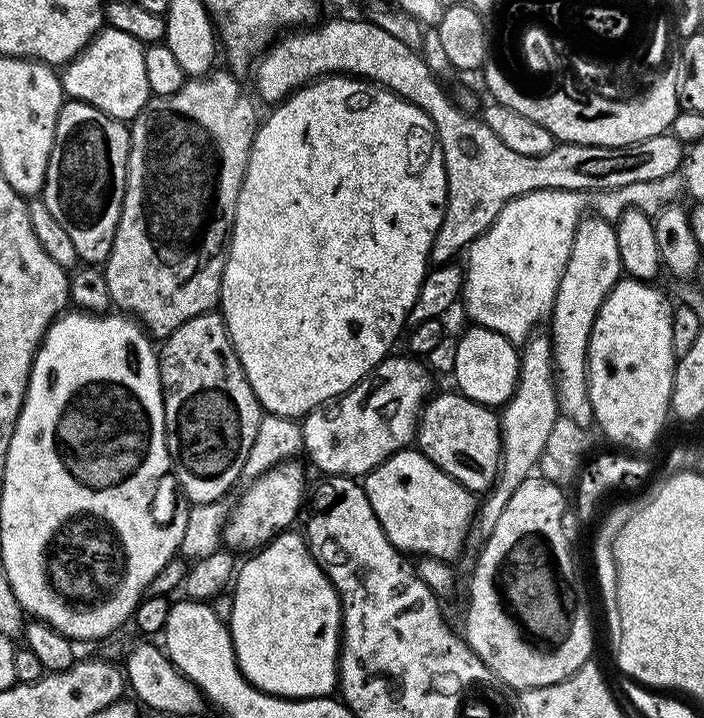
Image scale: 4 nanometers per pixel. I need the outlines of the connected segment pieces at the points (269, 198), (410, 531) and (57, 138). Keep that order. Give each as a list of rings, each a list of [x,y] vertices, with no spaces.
[[[343,74],[321,76],[280,101],[269,112],[272,113],[265,120],[263,117],[259,121],[256,137],[252,140],[242,190],[234,209],[232,235],[228,241],[228,257],[224,263],[218,308],[238,354],[238,362],[261,409],[265,413],[278,416],[303,418],[315,408],[343,396],[359,380],[369,376],[393,351],[392,343],[399,338],[400,331],[401,336],[405,331],[414,298],[418,298],[418,290],[430,267],[431,244],[446,210],[446,166],[431,118],[418,106],[370,80]]]
[[[409,446],[395,452],[386,462],[382,462],[373,472],[369,472],[362,480],[366,498],[370,498],[370,506],[374,506],[374,518],[382,526],[386,538],[395,548],[405,554],[423,554],[433,556],[445,562],[455,561],[455,557],[471,533],[478,511],[478,500],[475,493],[462,486],[456,479],[450,478],[430,458],[426,458],[415,447]]]
[[[68,98],[60,107],[42,199],[74,242],[74,249],[85,265],[103,265],[114,246],[114,232],[126,190],[131,141],[132,134],[125,121],[116,120],[86,102]]]

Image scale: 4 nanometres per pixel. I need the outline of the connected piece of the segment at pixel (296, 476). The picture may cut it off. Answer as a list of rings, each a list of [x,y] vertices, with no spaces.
[[[296,460],[281,462],[248,484],[250,486],[243,492],[238,502],[233,503],[221,533],[221,541],[227,549],[234,552],[259,549],[273,536],[293,525],[291,523],[299,510],[301,513],[303,509],[308,484],[304,470],[297,462]]]

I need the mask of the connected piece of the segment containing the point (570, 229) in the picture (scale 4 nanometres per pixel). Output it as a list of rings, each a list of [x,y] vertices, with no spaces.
[[[675,173],[654,181],[638,182],[620,189],[596,191],[591,194],[566,190],[538,190],[512,199],[484,234],[467,245],[468,266],[463,269],[462,305],[464,304],[469,318],[472,319],[469,321],[473,325],[502,334],[502,338],[512,344],[523,345],[524,341],[537,331],[536,324],[542,323],[543,320],[545,323],[552,315],[554,298],[558,294],[558,282],[570,258],[576,223],[588,209],[604,220],[613,222],[630,208],[638,208],[654,216],[661,208],[673,203],[683,190],[683,179],[679,173]]]

